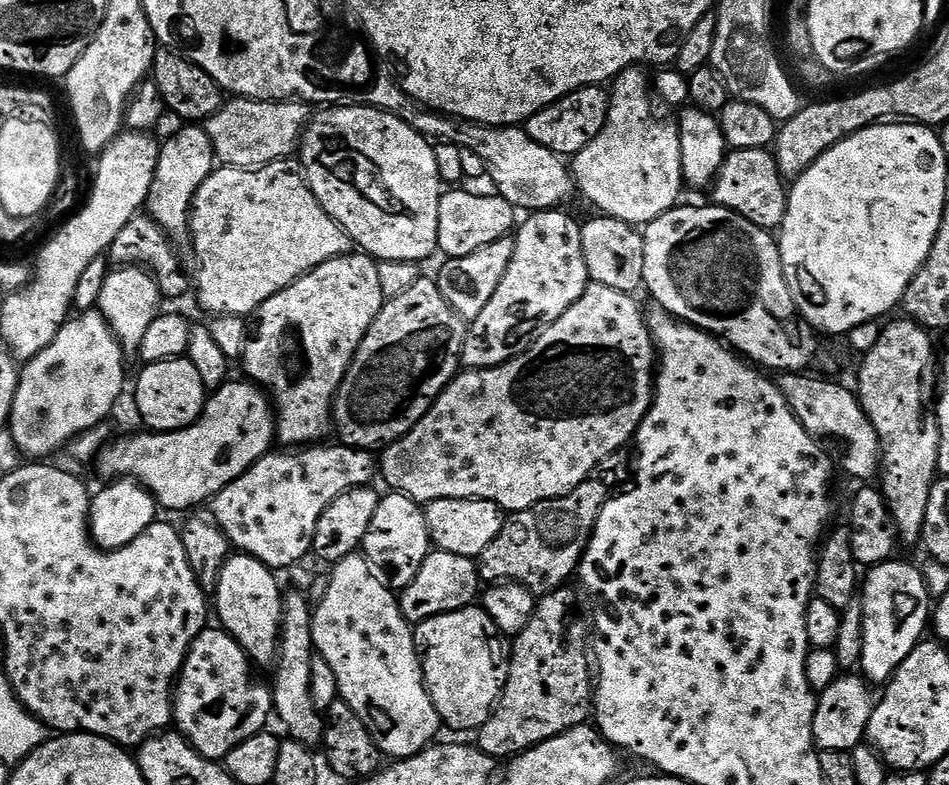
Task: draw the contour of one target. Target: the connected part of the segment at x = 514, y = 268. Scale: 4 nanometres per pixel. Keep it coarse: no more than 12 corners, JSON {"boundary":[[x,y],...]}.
{"boundary":[[537,212],[494,298],[465,369],[520,356],[588,289],[581,221]]}

